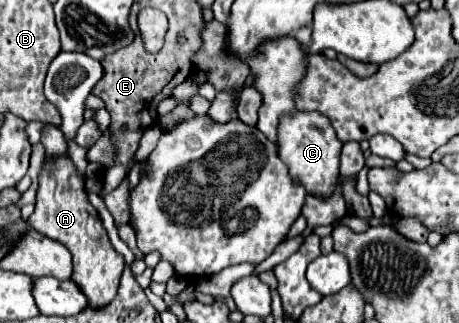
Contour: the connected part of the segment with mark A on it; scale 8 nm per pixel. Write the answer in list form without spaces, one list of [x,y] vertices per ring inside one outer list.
[[[62,154],[44,160],[38,182],[40,186],[36,196],[36,210],[28,218],[30,226],[56,242],[62,242],[70,250],[74,258],[72,280],[84,290],[90,306],[104,306],[104,302],[110,302],[116,296],[124,258],[114,250],[100,214],[88,200],[84,176],[78,174],[72,158]]]

